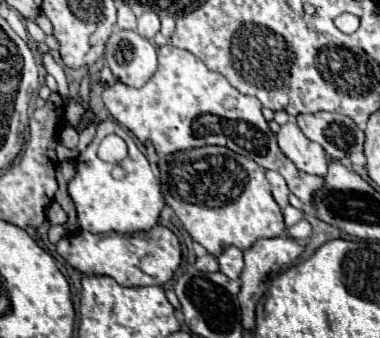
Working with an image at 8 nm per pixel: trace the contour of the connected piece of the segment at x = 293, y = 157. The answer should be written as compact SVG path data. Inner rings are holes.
M289 120L281 126L277 134L277 142L281 152L303 172L325 176L327 174L327 156L325 150L317 144L305 138L305 134L299 130L295 120Z

